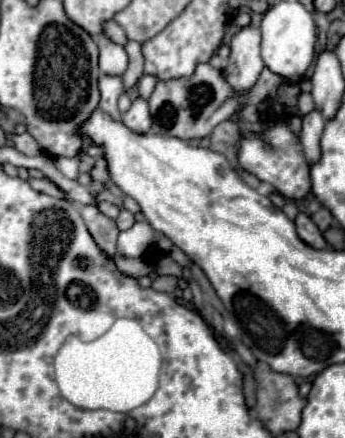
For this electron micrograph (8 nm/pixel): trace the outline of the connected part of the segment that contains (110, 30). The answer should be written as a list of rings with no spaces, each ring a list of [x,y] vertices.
[[[108,21],[108,23],[104,23],[104,35],[106,37],[110,37],[114,43],[118,43],[118,45],[126,45],[128,43],[128,39],[126,39],[126,33],[122,31],[122,27],[118,25],[118,23],[114,23],[114,21]]]

